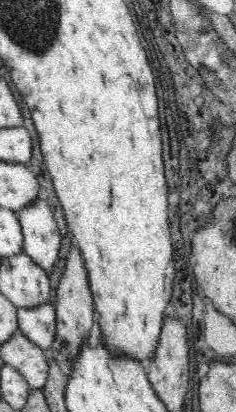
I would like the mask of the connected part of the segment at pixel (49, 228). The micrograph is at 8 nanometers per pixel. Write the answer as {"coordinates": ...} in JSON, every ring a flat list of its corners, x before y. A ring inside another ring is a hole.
{"coordinates":[[37,198,17,214,23,230,25,254,50,275,61,248,61,234,51,208,43,198]]}

